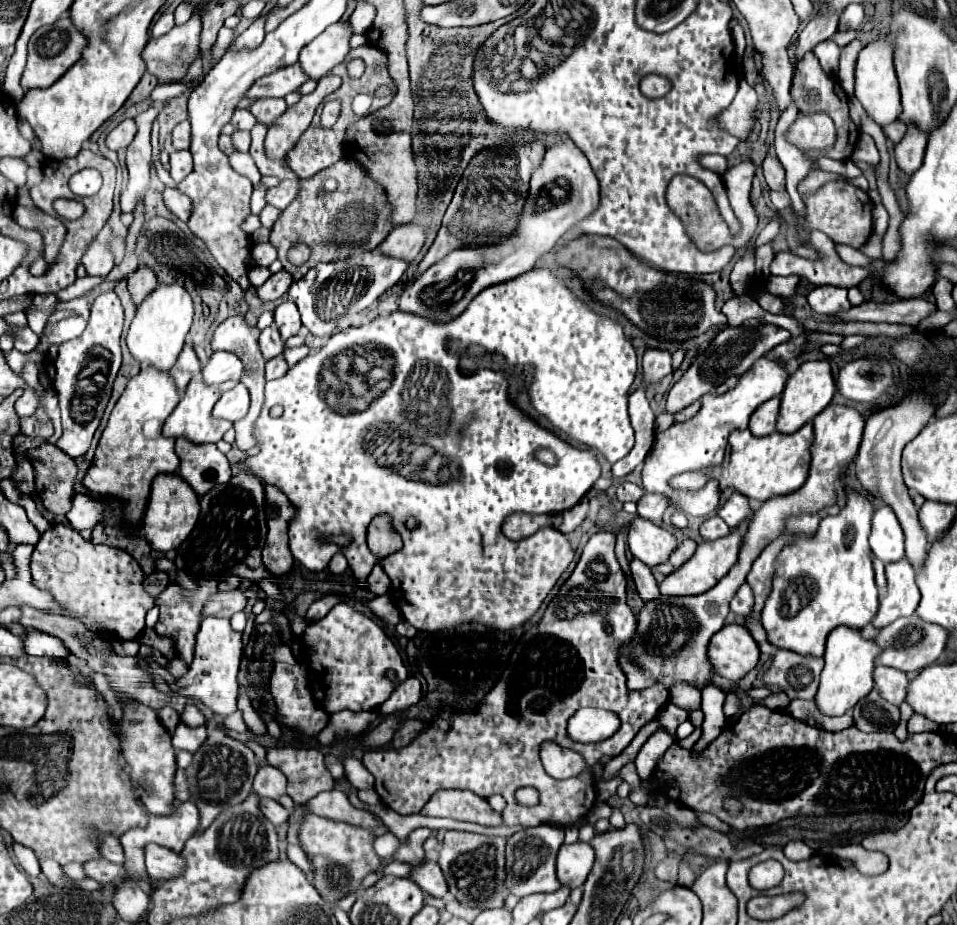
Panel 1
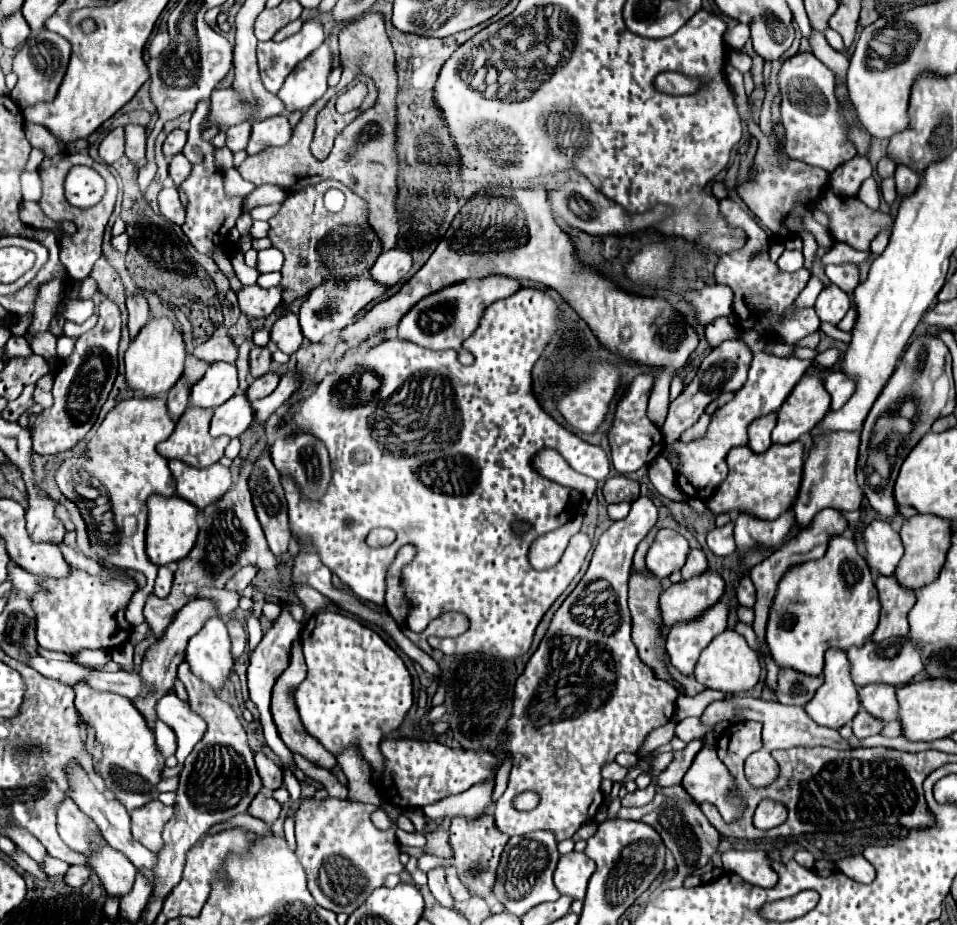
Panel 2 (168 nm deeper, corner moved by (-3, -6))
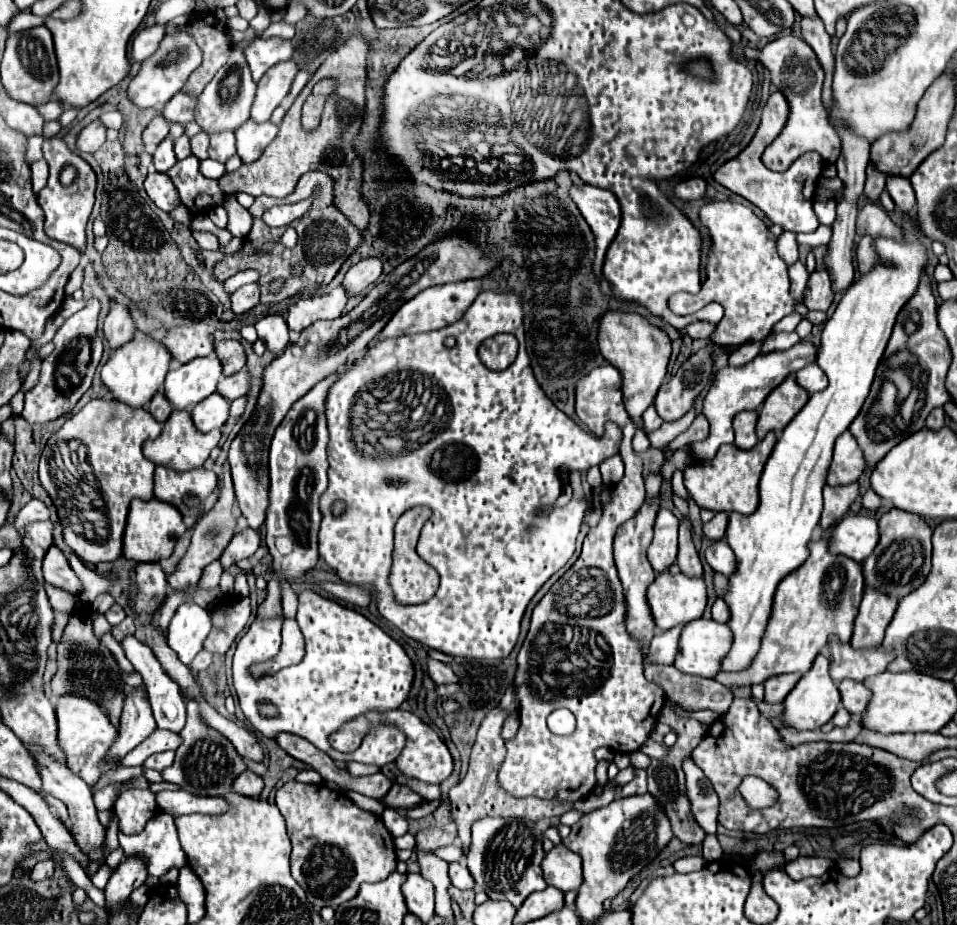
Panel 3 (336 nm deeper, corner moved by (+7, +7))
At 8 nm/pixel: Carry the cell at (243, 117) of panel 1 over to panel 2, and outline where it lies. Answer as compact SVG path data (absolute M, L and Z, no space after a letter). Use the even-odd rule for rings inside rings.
M240 122L236 126L230 126L226 130L226 146L232 150L232 152L240 152L246 148L248 144L248 138L250 138L250 124L248 122Z

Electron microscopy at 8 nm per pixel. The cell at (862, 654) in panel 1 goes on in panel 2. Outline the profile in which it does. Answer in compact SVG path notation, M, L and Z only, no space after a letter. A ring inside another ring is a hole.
M830 648L826 652L826 662L824 662L824 682L822 686L816 690L814 698L804 706L806 714L820 726L826 728L842 728L844 724L852 722L852 718L856 716L860 708L860 700L858 700L858 688L854 686L852 678L850 678L850 662L846 658L846 652L842 650L834 650Z

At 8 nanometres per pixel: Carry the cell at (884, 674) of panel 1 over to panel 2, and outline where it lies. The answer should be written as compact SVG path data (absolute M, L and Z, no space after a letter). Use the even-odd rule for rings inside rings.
M868 684L858 688L862 708L878 718L880 722L890 722L898 718L898 700L890 684Z

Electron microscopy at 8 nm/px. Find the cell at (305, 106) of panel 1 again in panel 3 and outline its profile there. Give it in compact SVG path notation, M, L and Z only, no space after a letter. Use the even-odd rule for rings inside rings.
M352 31L346 41L342 41L334 53L318 67L316 75L308 81L308 85L302 89L302 93L296 97L294 105L288 109L284 121L280 123L280 131L276 139L264 149L264 153L254 163L244 163L240 169L226 173L218 179L218 185L226 195L244 191L248 195L268 195L268 197L286 197L294 191L300 175L306 171L324 171L334 179L334 201L340 207L340 211L360 229L366 231L370 223L370 207L362 199L362 173L364 165L362 159L356 153L356 137L362 129L364 119L364 107L366 107L366 67L368 67L368 55L370 55L370 43L368 39ZM326 77L338 79L338 91L330 95L324 107L322 123L316 131L306 133L301 126L301 109L304 99L310 95L312 87Z

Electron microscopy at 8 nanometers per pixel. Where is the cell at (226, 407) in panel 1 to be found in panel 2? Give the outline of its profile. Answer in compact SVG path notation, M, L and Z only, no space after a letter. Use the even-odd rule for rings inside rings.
M240 392L232 396L224 406L214 410L212 422L210 422L210 434L214 438L218 436L230 436L236 438L242 432L246 432L252 424L252 410L246 396Z

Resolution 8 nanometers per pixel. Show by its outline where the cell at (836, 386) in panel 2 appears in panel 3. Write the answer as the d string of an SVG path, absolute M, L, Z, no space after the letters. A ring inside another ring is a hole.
M810 363L804 369L800 369L796 373L796 381L798 385L802 385L808 393L818 393L824 391L828 387L828 379L826 373L818 367L818 363Z

